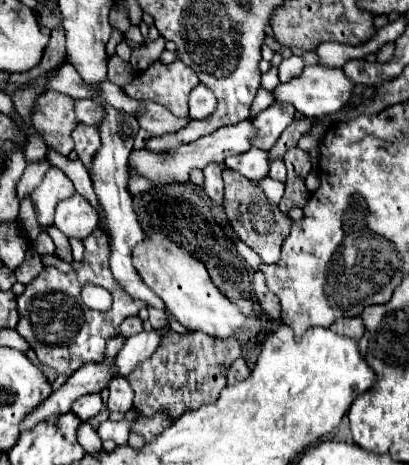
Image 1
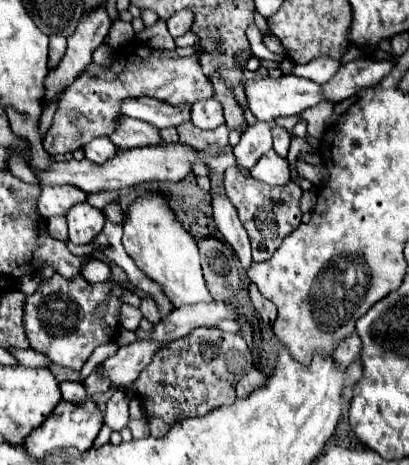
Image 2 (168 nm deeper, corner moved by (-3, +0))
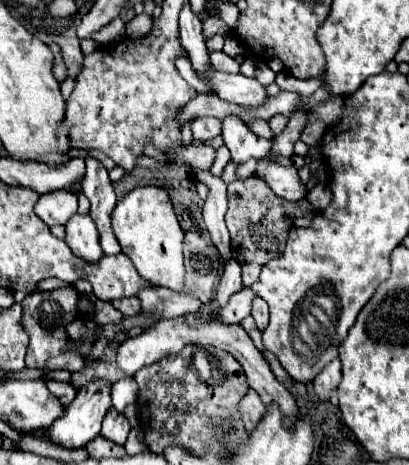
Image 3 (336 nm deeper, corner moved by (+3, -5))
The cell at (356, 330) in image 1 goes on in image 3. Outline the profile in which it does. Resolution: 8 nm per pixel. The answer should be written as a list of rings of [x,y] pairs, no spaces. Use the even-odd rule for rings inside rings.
[[[335,359],[313,379],[313,391],[315,391],[317,399],[329,401],[331,391],[339,385],[339,381],[341,381],[341,361]]]

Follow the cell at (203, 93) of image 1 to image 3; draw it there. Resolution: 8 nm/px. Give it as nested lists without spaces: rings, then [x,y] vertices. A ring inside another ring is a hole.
[[[197,117],[191,123],[191,131],[193,131],[193,137],[197,141],[213,139],[213,137],[221,135],[221,119],[217,119],[217,117]]]

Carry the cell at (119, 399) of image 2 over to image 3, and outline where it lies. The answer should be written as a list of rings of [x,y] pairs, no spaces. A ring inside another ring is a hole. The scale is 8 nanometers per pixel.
[[[109,409],[109,413],[105,415],[103,419],[103,429],[101,429],[101,435],[107,437],[109,441],[113,443],[119,443],[119,445],[125,445],[127,441],[127,435],[129,435],[131,427],[129,427],[129,421],[123,413],[119,413],[117,409]]]

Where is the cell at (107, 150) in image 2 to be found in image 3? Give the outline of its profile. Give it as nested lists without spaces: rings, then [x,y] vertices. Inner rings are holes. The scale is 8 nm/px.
[[[89,157],[85,163],[87,163],[87,171],[85,171],[85,179],[81,185],[83,185],[83,193],[91,201],[89,215],[93,217],[93,221],[97,225],[103,253],[105,255],[117,255],[117,253],[121,253],[121,247],[119,247],[115,233],[111,229],[111,213],[113,213],[117,199],[113,193],[109,173],[93,157]]]

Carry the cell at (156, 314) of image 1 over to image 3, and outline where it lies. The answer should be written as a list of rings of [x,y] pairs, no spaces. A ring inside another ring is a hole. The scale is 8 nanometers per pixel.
[[[127,297],[127,299],[115,299],[111,303],[117,311],[121,311],[123,315],[135,315],[141,311],[141,301],[137,301],[137,297]]]

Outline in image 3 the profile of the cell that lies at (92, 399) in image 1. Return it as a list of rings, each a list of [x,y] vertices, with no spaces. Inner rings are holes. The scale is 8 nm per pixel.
[[[47,379],[45,385],[47,385],[47,389],[49,389],[63,405],[69,405],[69,401],[73,401],[73,397],[75,397],[75,389],[73,389],[71,385],[67,385],[67,383],[59,383],[59,381]]]

